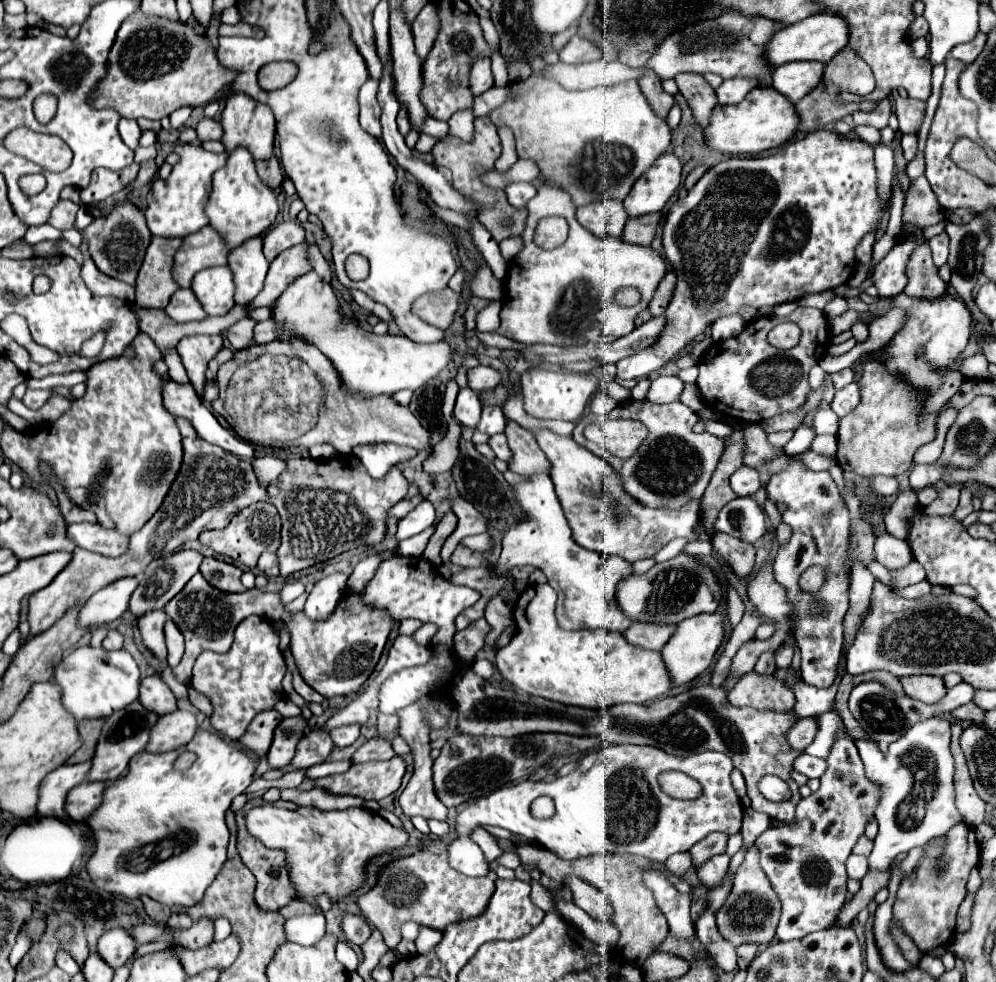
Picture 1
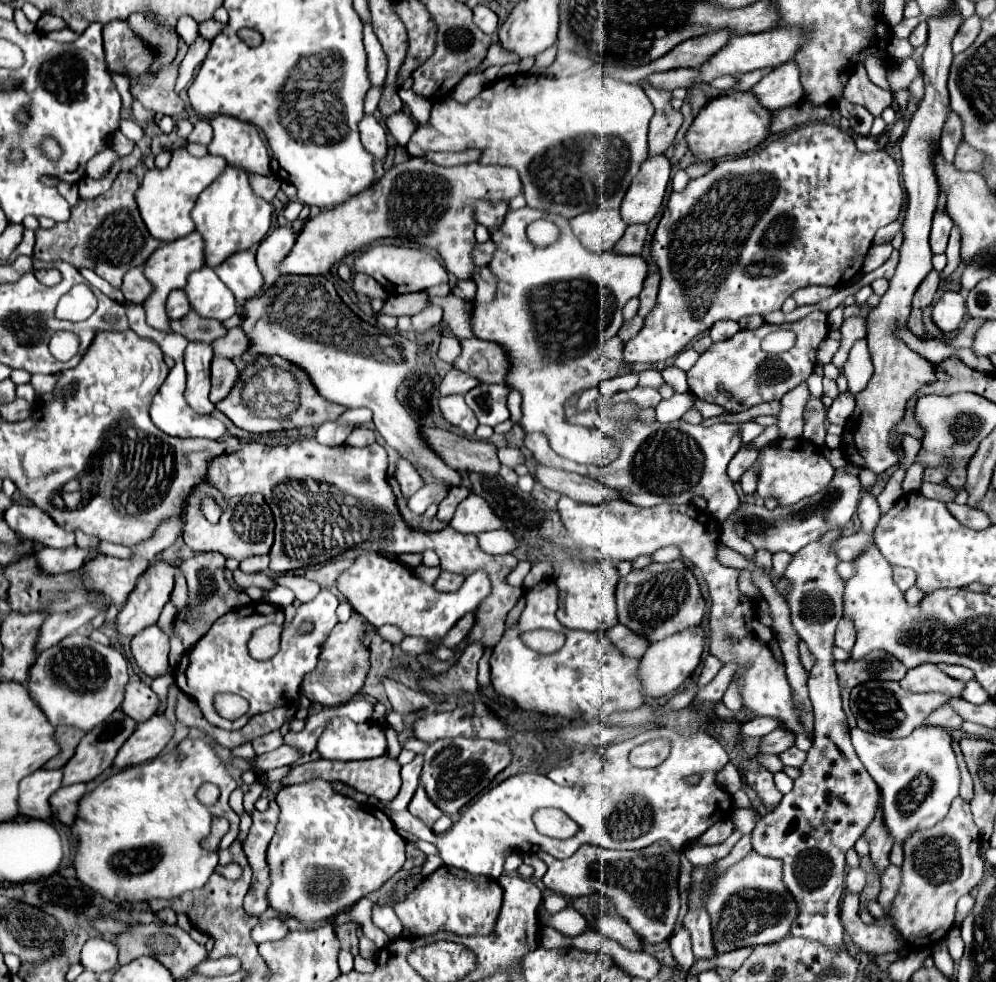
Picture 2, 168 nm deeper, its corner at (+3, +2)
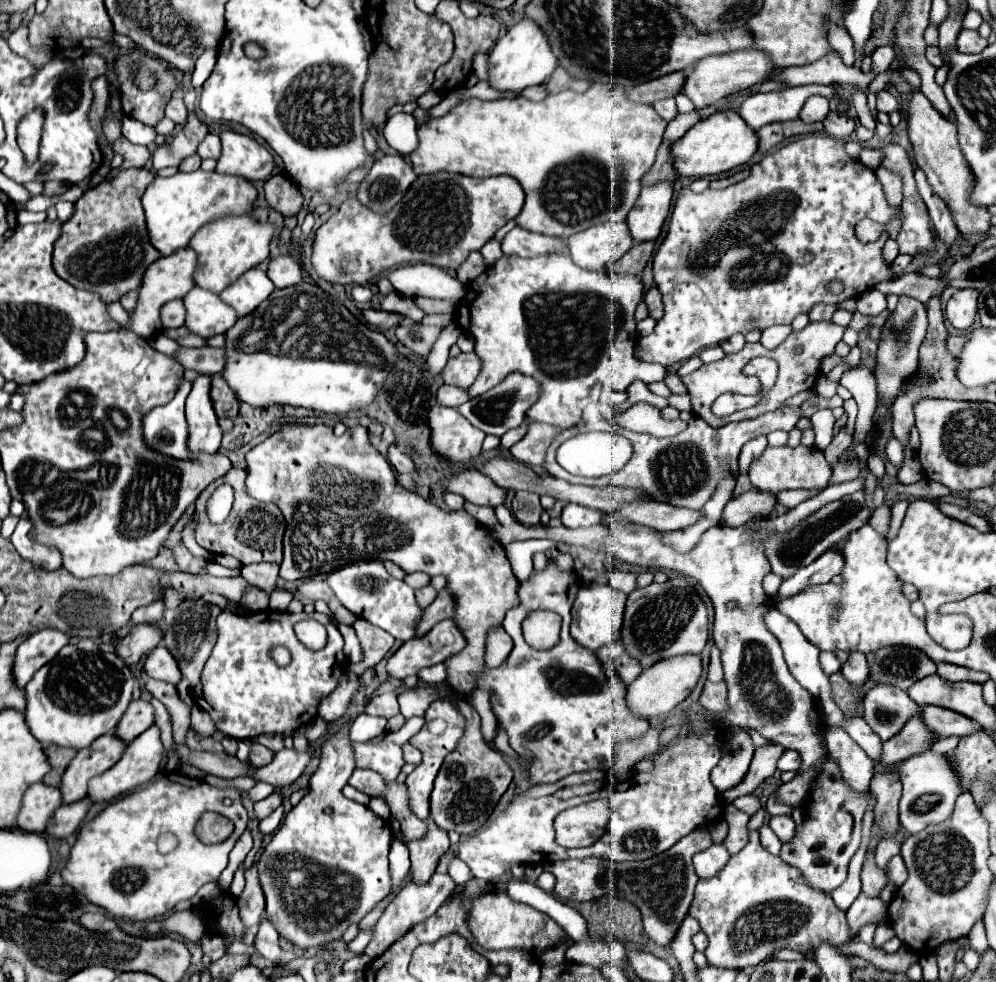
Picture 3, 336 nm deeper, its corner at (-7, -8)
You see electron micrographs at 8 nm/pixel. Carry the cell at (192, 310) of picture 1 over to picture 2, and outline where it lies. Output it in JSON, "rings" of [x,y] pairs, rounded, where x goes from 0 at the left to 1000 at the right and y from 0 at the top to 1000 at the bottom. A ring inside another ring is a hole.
{"rings":[[[174,295],[168,303],[168,322],[172,326],[180,326],[184,324],[188,318],[192,316],[192,310],[190,310],[190,303],[184,295]]]}

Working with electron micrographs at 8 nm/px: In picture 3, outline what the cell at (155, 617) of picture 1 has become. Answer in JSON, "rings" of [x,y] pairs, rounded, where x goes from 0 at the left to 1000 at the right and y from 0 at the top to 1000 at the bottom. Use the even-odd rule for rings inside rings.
{"rings":[[[160,656],[148,668],[146,682],[156,692],[166,692],[166,695],[172,695],[172,697],[180,697],[180,692],[182,692],[182,684],[178,680],[178,674],[176,674],[176,670],[170,666],[170,662],[164,656]]]}

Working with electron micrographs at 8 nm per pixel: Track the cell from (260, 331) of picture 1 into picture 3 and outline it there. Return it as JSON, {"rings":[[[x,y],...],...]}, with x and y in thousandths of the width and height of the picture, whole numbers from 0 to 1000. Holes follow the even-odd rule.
{"rings":[[[180,354],[176,367],[190,377],[196,377],[198,381],[218,381],[226,373],[224,354]]]}

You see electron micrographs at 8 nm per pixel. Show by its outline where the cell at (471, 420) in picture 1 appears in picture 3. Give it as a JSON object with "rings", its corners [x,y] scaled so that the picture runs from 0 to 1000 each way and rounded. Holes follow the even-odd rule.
{"rings":[[[435,413],[429,422],[433,458],[451,470],[469,473],[483,462],[487,442],[473,434],[457,415]]]}

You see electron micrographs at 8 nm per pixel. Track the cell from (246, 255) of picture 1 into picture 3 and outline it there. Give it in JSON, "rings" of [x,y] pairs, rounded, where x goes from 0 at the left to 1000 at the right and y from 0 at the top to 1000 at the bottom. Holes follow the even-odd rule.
{"rings":[[[262,273],[248,275],[244,281],[240,281],[230,293],[226,293],[220,303],[230,310],[238,322],[252,320],[272,297],[274,287],[268,283],[268,279]]]}

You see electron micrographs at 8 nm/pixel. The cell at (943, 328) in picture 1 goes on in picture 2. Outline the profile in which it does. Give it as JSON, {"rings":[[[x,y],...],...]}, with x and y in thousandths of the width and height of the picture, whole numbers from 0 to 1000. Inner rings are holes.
{"rings":[[[949,297],[937,312],[937,328],[947,340],[963,336],[969,322],[969,303],[963,297]]]}

